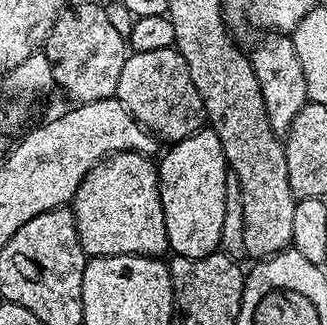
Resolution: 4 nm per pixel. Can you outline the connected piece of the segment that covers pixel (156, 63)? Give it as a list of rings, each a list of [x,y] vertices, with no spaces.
[[[174,47],[129,54],[123,70],[120,71],[115,98],[121,102],[139,125],[159,140],[161,138],[166,140],[166,143],[182,141],[197,133],[206,123],[206,108],[203,106],[202,96],[196,91],[186,59]]]

